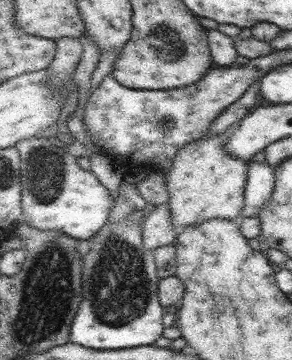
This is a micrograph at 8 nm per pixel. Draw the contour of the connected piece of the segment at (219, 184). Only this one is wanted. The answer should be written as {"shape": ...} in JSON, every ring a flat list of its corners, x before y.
{"shape":[[228,132,194,141,176,156,175,165,168,174,168,184,174,224,180,231,213,218,241,218,245,208,249,164,228,153,224,146,228,138,226,135]]}

